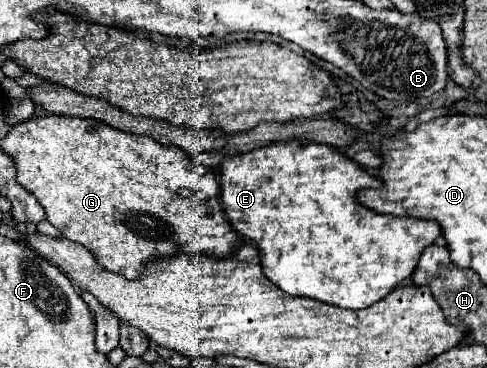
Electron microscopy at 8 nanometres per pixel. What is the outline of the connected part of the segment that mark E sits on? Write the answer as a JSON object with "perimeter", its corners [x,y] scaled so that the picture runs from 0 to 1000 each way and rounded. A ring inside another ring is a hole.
{"perimeter":[[[556,389],[548,399],[536,405],[520,405],[507,416],[491,416],[478,427],[462,427],[458,443],[450,448],[450,503],[454,503],[454,557],[458,573],[470,595],[470,611],[478,617],[478,628],[487,628],[495,644],[515,649],[528,660],[532,682],[536,682],[536,720],[540,720],[540,742],[585,796],[593,802],[618,802],[618,807],[643,807],[651,818],[663,823],[680,823],[692,834],[708,834],[708,840],[749,840],[762,823],[774,823],[778,813],[786,813],[803,785],[811,785],[819,769],[828,769],[832,758],[844,753],[848,731],[856,726],[860,693],[864,682],[893,660],[893,649],[906,639],[906,622],[893,601],[860,601],[848,590],[811,590],[811,584],[791,584],[791,579],[770,579],[766,568],[754,568],[749,557],[737,552],[733,530],[745,514],[778,514],[782,492],[766,476],[758,476],[737,443],[729,443],[725,432],[717,432],[708,416],[692,410],[688,399],[659,399],[659,389]]]}

